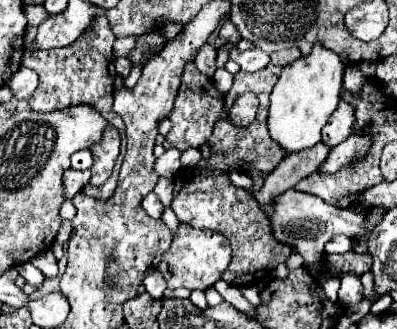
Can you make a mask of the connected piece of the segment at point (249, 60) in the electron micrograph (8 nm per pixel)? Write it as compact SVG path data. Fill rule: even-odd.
M237 47L231 51L231 59L237 61L241 65L241 69L245 71L257 71L269 65L271 57L265 51L259 49L249 49L249 51L239 51Z

